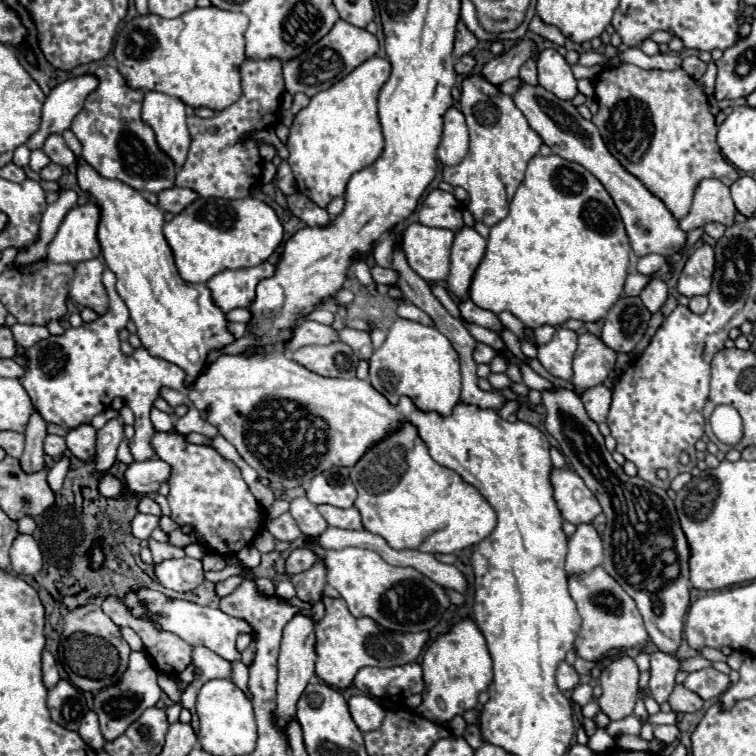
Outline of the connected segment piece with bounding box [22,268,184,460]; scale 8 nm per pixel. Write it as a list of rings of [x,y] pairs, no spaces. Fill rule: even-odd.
[[[108,268],[102,274],[102,282],[110,296],[106,314],[98,316],[94,322],[82,324],[80,328],[68,328],[60,336],[38,340],[34,346],[24,350],[26,372],[22,376],[22,386],[30,394],[34,408],[36,412],[40,412],[42,420],[64,428],[90,424],[90,420],[100,414],[100,410],[110,406],[112,398],[124,398],[135,416],[135,435],[130,440],[132,456],[134,460],[148,460],[152,458],[150,440],[154,436],[154,426],[150,422],[152,402],[158,398],[162,386],[182,390],[184,370],[172,362],[148,354],[146,348],[138,348],[132,356],[122,354],[118,332],[127,325],[129,311],[114,288],[116,276]]]

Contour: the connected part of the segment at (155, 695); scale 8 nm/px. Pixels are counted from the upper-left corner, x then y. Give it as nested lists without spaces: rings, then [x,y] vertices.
[[[132,652],[128,670],[124,672],[122,680],[112,688],[106,688],[106,690],[94,694],[94,712],[100,718],[100,728],[102,728],[102,734],[106,740],[116,740],[118,736],[122,736],[126,732],[126,728],[134,720],[138,720],[146,708],[152,708],[158,702],[162,690],[156,682],[156,676],[158,676],[158,672],[154,672],[154,666],[152,666],[148,654]]]

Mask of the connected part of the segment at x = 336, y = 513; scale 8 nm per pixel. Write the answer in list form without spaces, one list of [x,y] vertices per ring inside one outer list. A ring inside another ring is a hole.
[[[320,504],[318,512],[324,516],[324,520],[330,526],[336,528],[348,528],[348,530],[362,530],[362,520],[360,520],[360,512],[356,508],[336,508],[330,504]]]

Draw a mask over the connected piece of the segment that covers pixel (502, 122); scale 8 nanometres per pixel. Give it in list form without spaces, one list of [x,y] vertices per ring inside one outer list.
[[[482,74],[464,78],[460,110],[466,116],[470,130],[470,150],[460,164],[444,168],[444,182],[462,186],[470,196],[468,210],[474,214],[474,218],[486,226],[494,226],[508,214],[508,204],[524,180],[528,160],[538,154],[542,138],[530,128],[526,116],[516,108],[512,96],[502,94],[500,88],[484,80]]]

